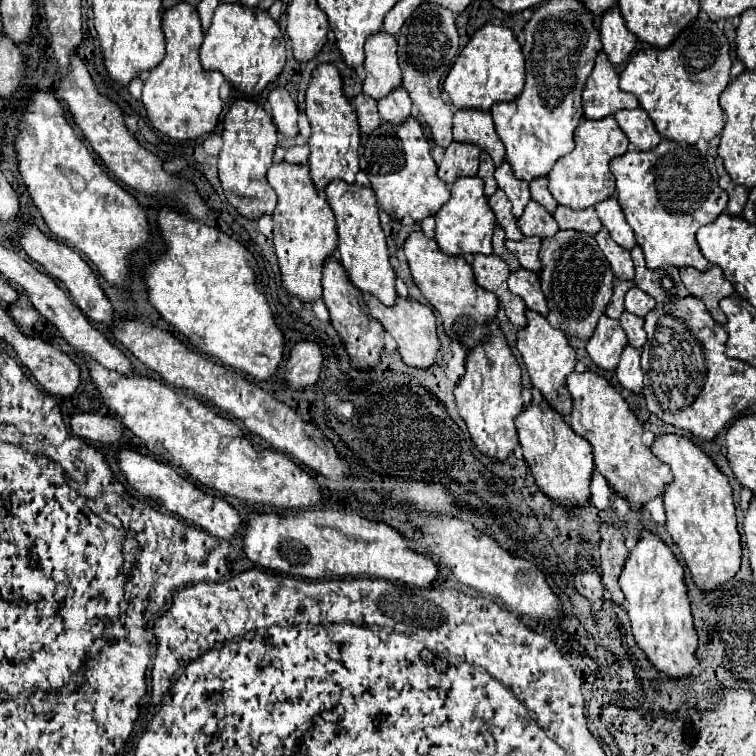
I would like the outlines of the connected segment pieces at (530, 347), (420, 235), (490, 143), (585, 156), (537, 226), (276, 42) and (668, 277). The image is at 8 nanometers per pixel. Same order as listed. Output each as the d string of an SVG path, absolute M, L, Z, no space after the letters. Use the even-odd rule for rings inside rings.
M526 310L526 318L528 318L528 324L522 330L518 330L516 348L522 354L522 360L528 368L532 386L542 392L542 396L550 406L554 406L560 414L566 416L570 414L570 408L572 408L572 396L566 392L566 376L574 370L576 352L572 350L564 332L554 328L544 316L540 316L534 310Z
M422 230L408 234L404 244L404 254L410 264L410 272L414 276L416 286L442 318L446 334L456 338L466 348L480 344L480 340L488 332L484 328L484 322L496 318L498 298L494 296L494 292L488 292L476 284L472 266L466 262L466 258L450 256L442 252L438 248L438 242L434 238L428 238Z
M460 108L454 114L454 140L470 142L484 148L494 164L504 160L504 144L496 134L496 126L490 112L478 108Z
M606 116L604 120L582 118L582 124L574 132L574 144L574 150L562 156L548 174L548 188L558 204L566 204L570 208L588 208L614 194L614 176L608 162L628 150L628 136L624 136L614 116Z
M530 200L524 214L518 218L518 226L524 236L554 236L558 232L558 224L554 216L536 200Z
M220 2L210 28L204 32L200 62L206 70L218 70L228 82L246 94L260 94L282 72L286 62L286 40L268 10L246 8L240 2Z
M638 244L632 248L632 260L636 266L636 274L634 274L636 286L648 292L656 302L678 302L680 298L688 294L680 280L680 272L676 266L650 270L646 266L644 252Z

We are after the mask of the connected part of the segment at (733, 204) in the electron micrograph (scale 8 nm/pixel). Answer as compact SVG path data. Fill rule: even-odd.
M724 174L724 176L720 178L720 186L728 192L728 208L726 208L726 212L730 212L730 214L734 214L734 216L740 214L742 208L744 208L744 204L746 204L748 188L742 186L742 184L734 184L728 174Z

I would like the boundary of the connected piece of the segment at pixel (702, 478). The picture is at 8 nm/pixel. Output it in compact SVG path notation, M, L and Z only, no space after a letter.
M656 436L650 450L658 458L666 460L674 476L674 480L664 490L666 530L670 532L674 544L678 544L682 550L684 562L690 568L694 582L702 590L714 590L738 572L742 556L740 532L728 478L716 468L714 460L686 436Z

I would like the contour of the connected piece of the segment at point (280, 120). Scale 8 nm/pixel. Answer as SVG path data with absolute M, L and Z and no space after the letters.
M274 86L268 94L268 104L270 104L278 132L284 136L296 136L298 134L298 106L292 100L290 92L282 86Z

